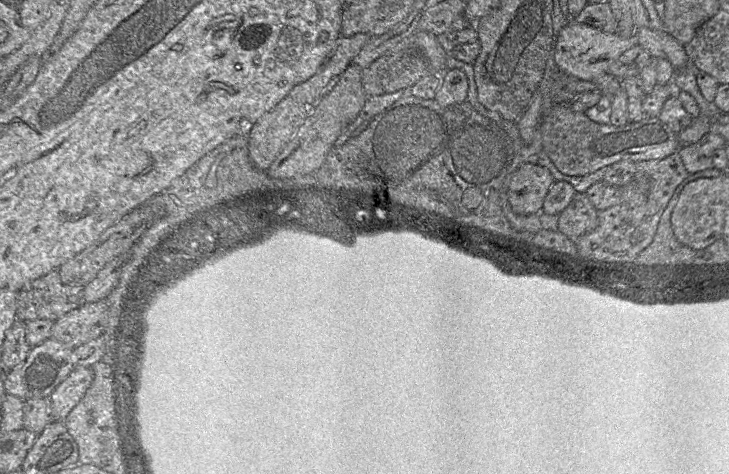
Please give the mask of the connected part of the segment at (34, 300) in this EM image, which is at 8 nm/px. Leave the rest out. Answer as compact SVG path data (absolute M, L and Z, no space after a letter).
M53 269L17 292L17 319L57 321L84 303L84 287L64 284L59 270Z

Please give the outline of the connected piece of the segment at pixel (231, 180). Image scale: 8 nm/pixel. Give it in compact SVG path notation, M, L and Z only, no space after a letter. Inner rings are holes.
M246 131L228 139L226 142L207 153L183 174L172 180L161 193L147 201L161 202L164 206L165 213L162 217L156 219L142 233L131 250L127 252L127 259L121 268L118 282L105 299L108 303L108 318L105 329L101 335L105 341L105 354L101 361L112 366L114 333L118 325L123 301L130 284L151 250L178 225L210 208L214 204L229 198L267 190L267 178L270 178L267 175L267 171L256 168L249 158L248 135Z

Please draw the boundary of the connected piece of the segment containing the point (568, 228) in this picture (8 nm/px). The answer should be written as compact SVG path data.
M576 192L569 205L558 216L558 230L572 240L592 231L598 223L598 210L586 192Z

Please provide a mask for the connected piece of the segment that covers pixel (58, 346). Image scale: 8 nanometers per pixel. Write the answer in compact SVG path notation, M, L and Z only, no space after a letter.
M52 337L31 348L22 364L5 371L3 382L6 393L18 397L22 401L32 398L48 400L54 389L66 379L74 368L73 349Z

